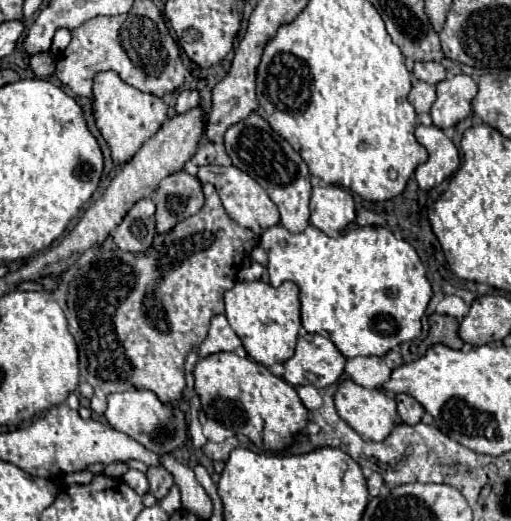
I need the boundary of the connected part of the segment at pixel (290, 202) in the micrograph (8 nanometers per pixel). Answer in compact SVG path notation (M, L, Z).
M254 111L250 117L246 117L242 123L232 125L226 135L224 135L224 147L226 153L230 155L232 163L254 177L270 195L274 205L280 211L280 223L292 231L300 233L304 231L310 223L310 173L306 167L306 161L296 153L286 139L282 139L278 133L272 131L272 127Z

